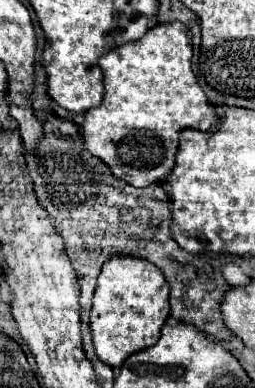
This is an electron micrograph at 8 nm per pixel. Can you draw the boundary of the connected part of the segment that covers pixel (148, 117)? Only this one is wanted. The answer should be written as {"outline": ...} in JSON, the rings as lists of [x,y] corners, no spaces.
{"outline":[[[179,23],[155,25],[143,39],[119,45],[99,59],[99,65],[103,69],[105,95],[99,107],[89,109],[85,113],[81,135],[85,147],[95,157],[105,161],[115,173],[115,177],[127,181],[133,187],[147,187],[165,181],[165,177],[175,165],[175,157],[179,151],[179,133],[183,129],[195,127],[209,131],[215,125],[219,125],[219,117],[215,117],[215,107],[207,101],[207,95],[203,93],[199,81],[195,81],[191,59],[193,45],[187,35],[187,29]]]}

